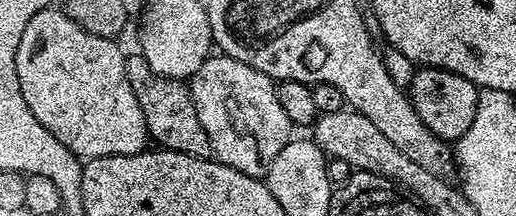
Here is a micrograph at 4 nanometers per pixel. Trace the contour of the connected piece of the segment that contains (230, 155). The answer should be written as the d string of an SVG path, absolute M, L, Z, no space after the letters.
M215 53L206 59L195 75L189 79L189 86L191 99L197 109L197 117L201 117L201 125L205 125L205 133L211 142L211 155L218 162L229 165L254 179L266 176L270 163L293 137L293 125L289 117L285 117L281 101L277 101L273 80L265 73L245 65L245 61L237 61L228 55Z

